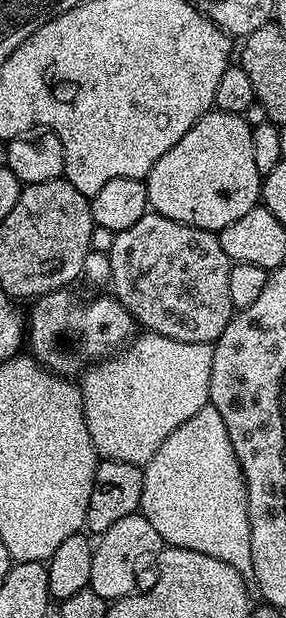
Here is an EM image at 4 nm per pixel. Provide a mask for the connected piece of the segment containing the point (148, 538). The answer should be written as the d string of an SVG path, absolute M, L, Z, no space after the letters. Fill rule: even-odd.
M137 512L116 520L114 524L99 535L92 555L89 589L96 595L113 602L131 594L144 593L156 583L159 553L164 548L161 536L143 514Z

